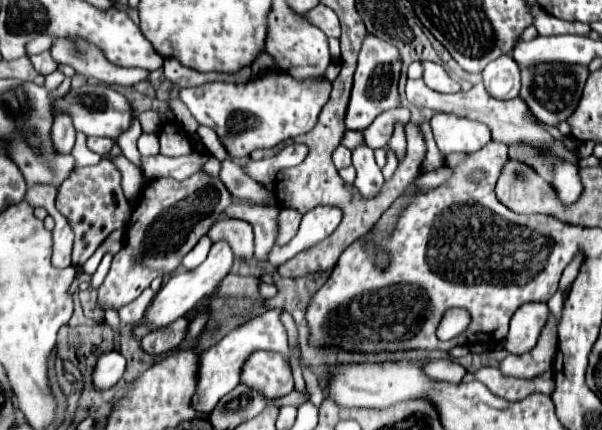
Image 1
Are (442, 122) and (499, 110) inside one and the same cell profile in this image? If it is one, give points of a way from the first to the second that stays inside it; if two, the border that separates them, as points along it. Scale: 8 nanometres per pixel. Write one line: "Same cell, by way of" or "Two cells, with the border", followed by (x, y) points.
Two cells, with the border (434, 113), (454, 113), (458, 117), (465, 117), (472, 121), (481, 121), (490, 130), (491, 140)

